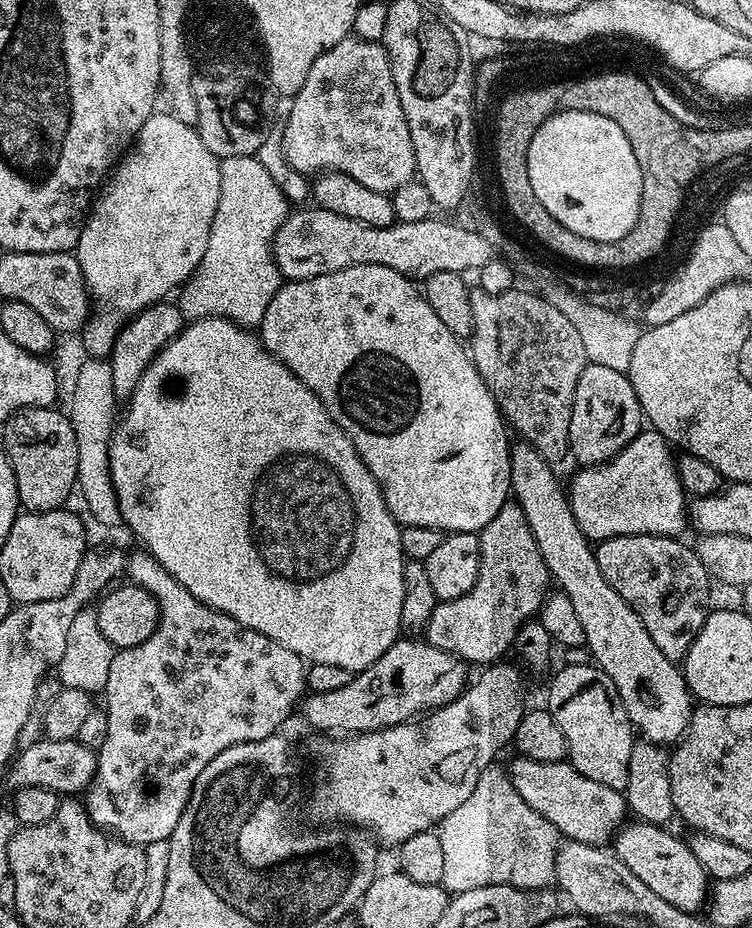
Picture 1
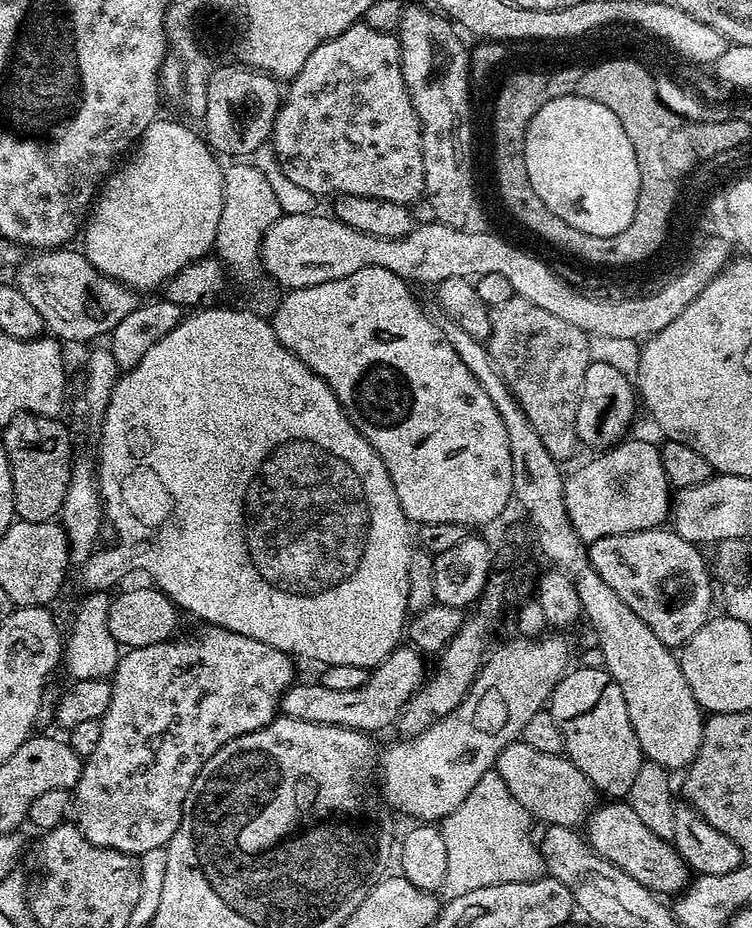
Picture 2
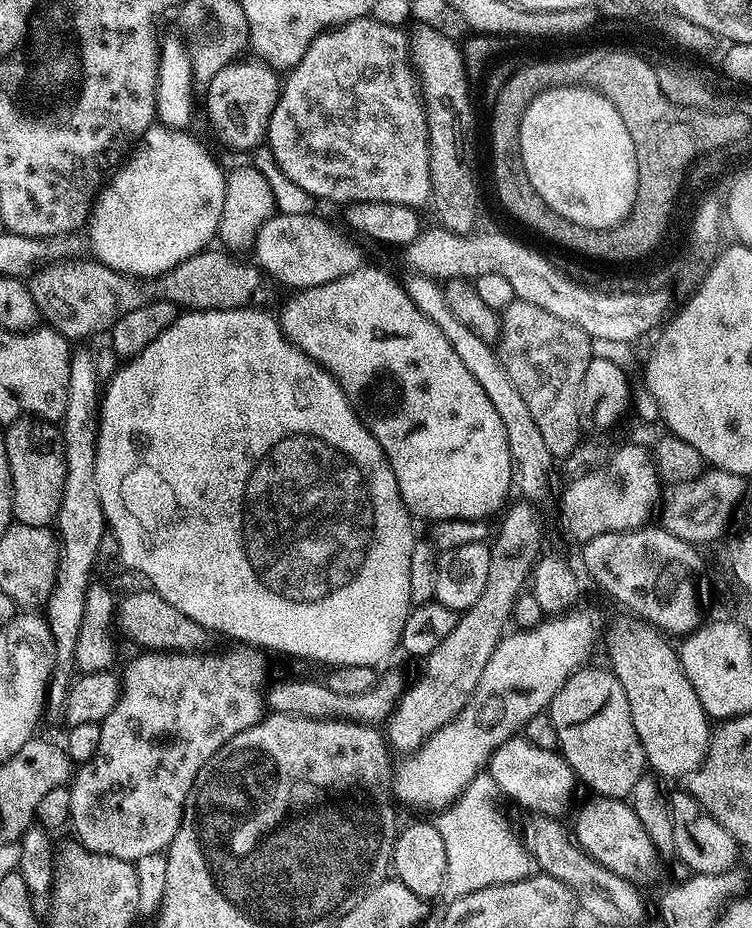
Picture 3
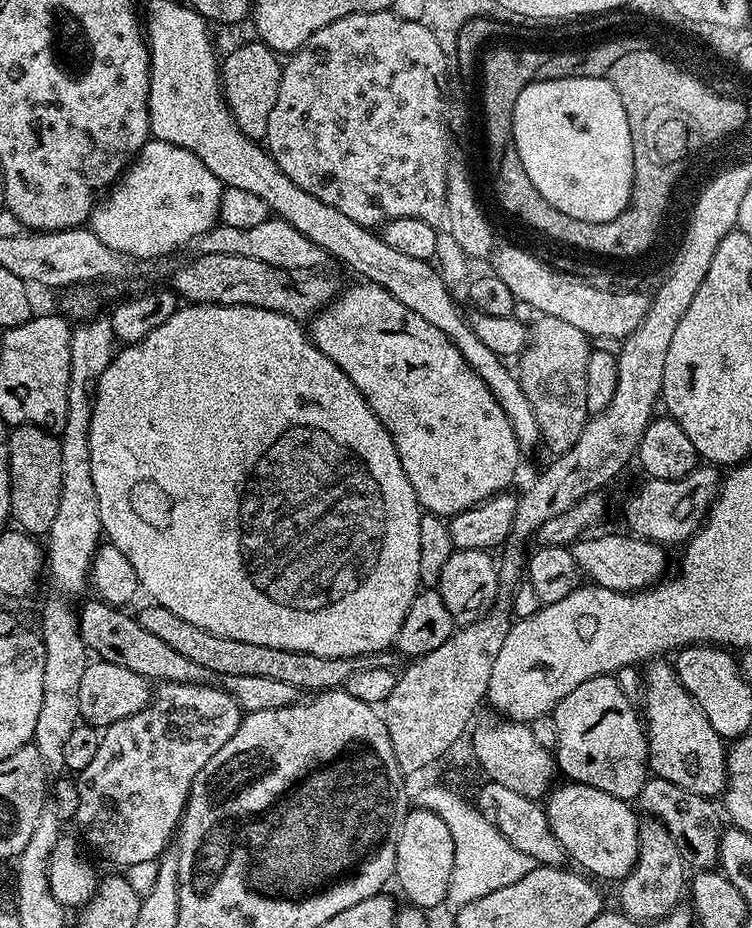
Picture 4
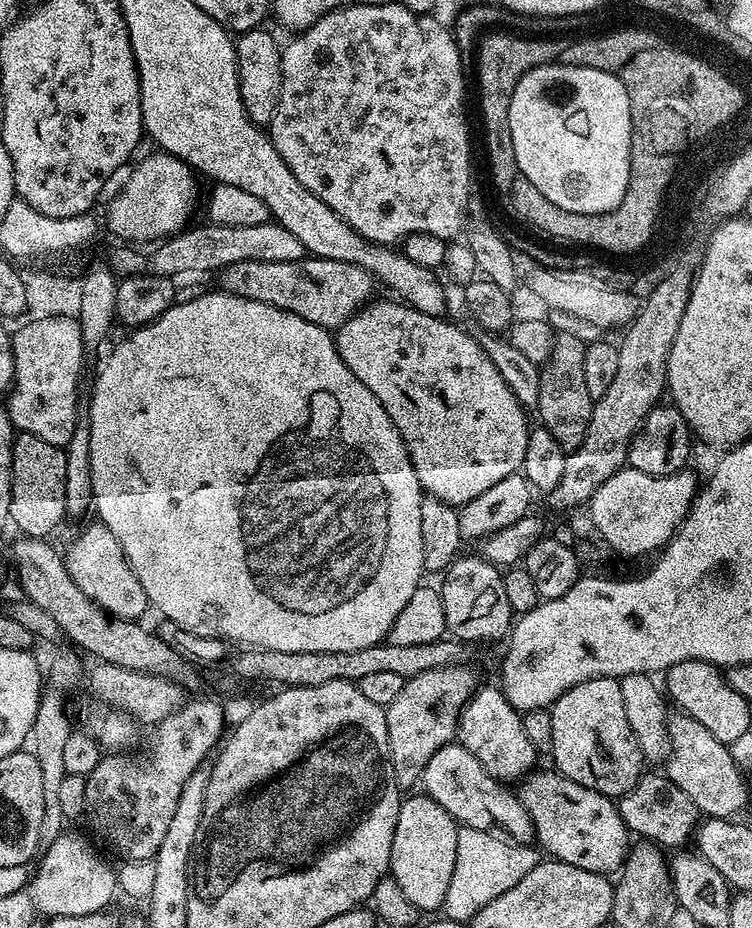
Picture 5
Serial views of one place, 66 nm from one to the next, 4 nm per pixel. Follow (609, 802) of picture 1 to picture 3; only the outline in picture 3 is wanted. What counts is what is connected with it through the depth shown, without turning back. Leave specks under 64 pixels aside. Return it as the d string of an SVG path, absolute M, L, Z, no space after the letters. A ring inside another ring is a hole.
M523 738L502 742L502 746L494 750L486 768L492 773L497 789L503 795L505 792L514 803L529 808L529 813L541 816L563 817L563 812L572 800L572 791L578 788L572 767L566 763L559 751L542 750Z

